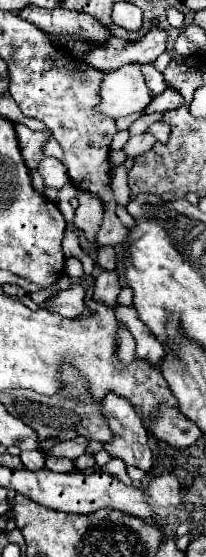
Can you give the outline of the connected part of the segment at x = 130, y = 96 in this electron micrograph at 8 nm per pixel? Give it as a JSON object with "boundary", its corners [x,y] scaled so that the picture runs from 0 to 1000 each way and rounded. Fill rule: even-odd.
{"boundary":[[[607,117],[568,127],[510,131],[481,160],[461,203],[568,214],[684,199],[733,181],[675,117]]]}

